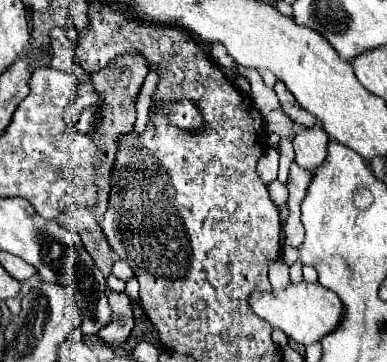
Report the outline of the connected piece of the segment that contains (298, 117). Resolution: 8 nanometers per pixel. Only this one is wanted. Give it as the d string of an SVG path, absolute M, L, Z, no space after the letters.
M277 80L275 92L277 92L277 96L279 96L281 110L283 110L295 124L299 124L299 126L303 126L303 128L319 126L319 120L317 120L313 114L309 114L305 108L301 108L301 106L297 104L297 100L293 98L293 94L289 94L289 90L283 86L283 82Z

